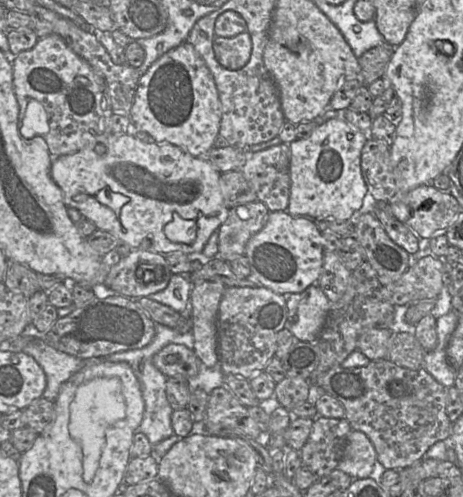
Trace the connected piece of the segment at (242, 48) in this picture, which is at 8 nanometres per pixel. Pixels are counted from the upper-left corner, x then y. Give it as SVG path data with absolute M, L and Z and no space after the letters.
M216 19L213 50L222 67L239 70L247 64L251 56L251 40L246 31L237 36L224 37L223 22L219 23L219 19Z

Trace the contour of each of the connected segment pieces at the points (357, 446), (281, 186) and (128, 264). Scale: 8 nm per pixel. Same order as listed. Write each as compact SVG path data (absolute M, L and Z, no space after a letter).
M352 429L338 468L354 479L364 479L371 475L376 460L377 453L370 439L363 432Z
M280 143L249 153L238 169L270 212L285 211L290 196L290 146Z
M137 248L110 267L103 289L140 299L164 290L170 276L166 255Z

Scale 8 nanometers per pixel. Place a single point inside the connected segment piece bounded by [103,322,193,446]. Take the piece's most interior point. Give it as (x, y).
(156, 424)

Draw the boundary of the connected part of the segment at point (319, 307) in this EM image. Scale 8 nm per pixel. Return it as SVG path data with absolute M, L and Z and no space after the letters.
M316 285L300 293L284 295L287 306L287 327L301 341L316 341L331 302Z

